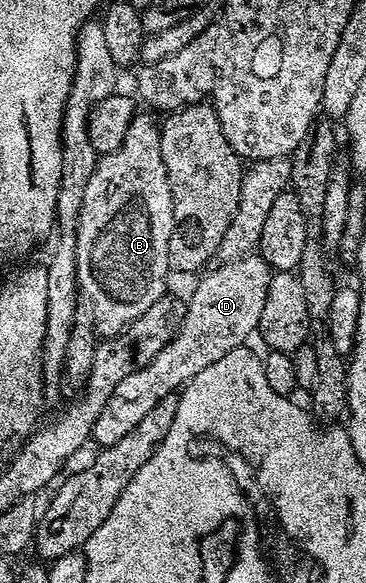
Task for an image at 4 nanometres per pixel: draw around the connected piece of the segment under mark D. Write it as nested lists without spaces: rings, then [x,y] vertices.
[[[258,253],[242,255],[239,259],[228,259],[218,265],[220,267],[213,268],[196,285],[195,292],[187,303],[187,312],[180,323],[178,320],[170,341],[149,361],[149,365],[129,373],[129,377],[125,377],[125,381],[121,381],[121,385],[113,389],[109,401],[105,401],[105,409],[101,409],[95,422],[94,442],[110,445],[125,437],[125,433],[129,433],[129,429],[133,429],[133,425],[137,425],[137,421],[141,421],[141,417],[145,417],[145,413],[149,413],[149,409],[153,409],[153,405],[161,401],[161,397],[178,392],[182,383],[190,384],[197,377],[197,373],[201,373],[201,369],[209,369],[213,361],[221,361],[225,353],[244,346],[248,342],[247,338],[258,332],[261,309],[265,309],[265,293],[269,289],[269,281],[273,274],[270,265]]]

